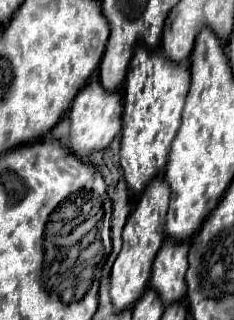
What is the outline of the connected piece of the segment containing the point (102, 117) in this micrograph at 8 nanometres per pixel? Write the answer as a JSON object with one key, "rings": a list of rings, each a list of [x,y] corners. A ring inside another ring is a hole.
{"rings":[[[94,78],[80,90],[76,102],[70,108],[70,152],[78,158],[86,158],[96,150],[104,150],[112,144],[116,134],[122,130],[122,98],[116,92],[108,92],[102,84]]]}

